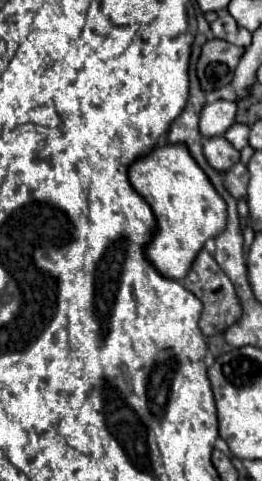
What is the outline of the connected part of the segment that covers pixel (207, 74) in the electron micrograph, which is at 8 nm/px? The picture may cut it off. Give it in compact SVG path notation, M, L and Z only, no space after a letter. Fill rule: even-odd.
M207 40L197 62L197 76L205 92L227 86L233 80L233 70L239 64L245 48L223 40Z

